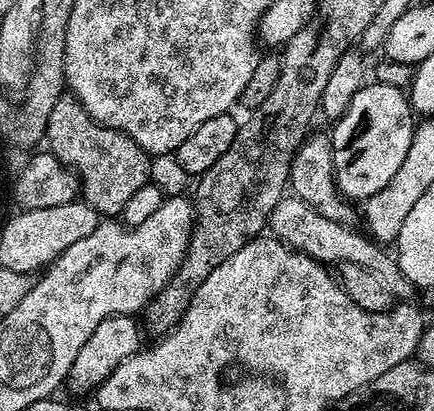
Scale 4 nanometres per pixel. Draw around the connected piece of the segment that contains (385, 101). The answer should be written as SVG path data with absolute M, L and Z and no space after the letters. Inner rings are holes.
M377 83L363 84L356 95L352 95L352 103L348 103L348 111L339 121L333 122L328 136L334 152L334 178L343 197L354 203L364 203L376 191L388 187L392 175L400 171L400 163L404 163L404 155L408 155L408 147L412 147L416 114L410 107L410 98L403 90Z

